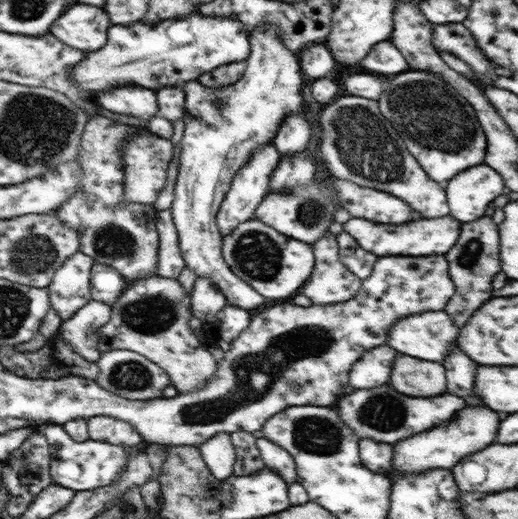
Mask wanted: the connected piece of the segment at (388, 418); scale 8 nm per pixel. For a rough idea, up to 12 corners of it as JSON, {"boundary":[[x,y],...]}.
{"boundary":[[356,389],[335,405],[360,439],[390,445],[450,420],[458,396]]}

